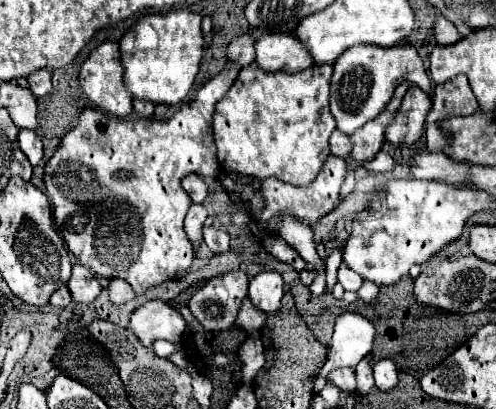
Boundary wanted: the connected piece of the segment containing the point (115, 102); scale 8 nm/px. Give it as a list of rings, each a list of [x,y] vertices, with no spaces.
[[[106,41],[100,47],[96,47],[96,51],[92,51],[92,55],[86,59],[86,63],[80,69],[80,85],[86,93],[86,97],[102,111],[118,115],[118,117],[126,117],[130,115],[132,109],[132,99],[124,81],[122,81],[122,59],[120,59],[120,49],[118,43]]]

